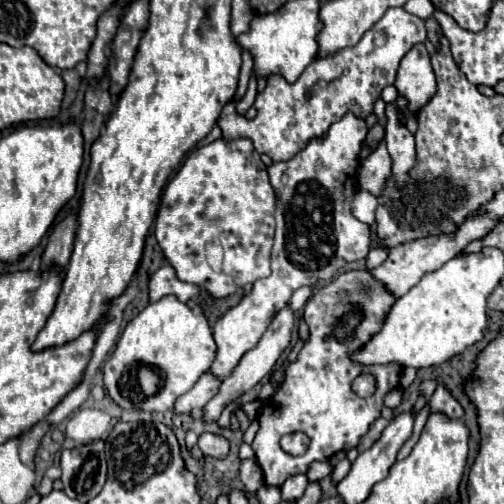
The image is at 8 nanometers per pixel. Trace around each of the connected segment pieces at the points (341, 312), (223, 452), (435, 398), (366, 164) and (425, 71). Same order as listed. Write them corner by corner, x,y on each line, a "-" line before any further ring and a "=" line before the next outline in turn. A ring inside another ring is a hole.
368,270
342,272
328,286
318,288
306,302
304,320
310,328
310,340
300,350
298,360
286,368
286,378
280,388
274,396
264,400
258,410
260,430
252,448
266,486
280,486
288,476
306,472
312,462
330,460
340,450
356,448
360,436
364,436
370,424
380,418
384,406
382,398
398,386
400,366
360,366
352,364
348,354
380,330
392,304
392,294
386,292
382,284
376,284
-
324,336
328,336
330,342
324,342
-
360,374
372,374
376,378
376,392
368,398
360,398
352,390
352,382
-
286,432
304,432
310,438
310,446
302,456
292,456
280,448
280,438
=
204,432
198,440
198,446
206,456
212,456
212,458
226,458
230,452
230,442
224,436
214,432
=
438,386
434,390
434,394
428,398
428,406
430,406
430,412
440,412
450,420
464,416
462,406
450,396
450,392
444,386
=
382,142
368,158
364,158
360,162
358,180
360,180
362,188
366,188
368,192
378,196
382,192
382,188
384,188
386,178
392,172
390,168
392,168
392,160
390,160
390,154
386,150
386,144
=
414,44
412,50
402,58
394,86
408,98
408,108
414,114
432,98
436,92
436,78
430,66
430,54
426,52
424,44

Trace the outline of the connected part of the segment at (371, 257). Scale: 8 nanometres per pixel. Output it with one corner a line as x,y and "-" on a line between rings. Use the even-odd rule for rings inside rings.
372,246
370,252
368,252
368,256
366,256
366,268
368,268
368,270
374,270
376,266
380,266
380,264
386,260
386,256
388,256
388,250

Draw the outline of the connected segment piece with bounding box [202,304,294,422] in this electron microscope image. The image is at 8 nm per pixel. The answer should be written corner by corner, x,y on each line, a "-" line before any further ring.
286,304
276,316
274,316
274,320
270,322
270,326
268,326
268,330
264,332
264,336
260,338
260,342
258,342
258,346
256,348
252,348
252,350
248,350
244,356
242,356
242,360
238,362
238,366
234,368
234,372
232,372
232,376
230,378
226,378
226,380
222,380
222,384
220,384
220,392
204,406
204,414
202,414
202,420
208,420
208,422
212,422
212,420
218,420
218,416
222,414
222,410
224,410
224,406
228,404
228,402
232,402
232,400
236,400
236,398
240,398
244,392
248,392
248,390
252,390
266,374
270,374
270,370
274,368
274,364
276,364
276,360
282,356
282,352
290,346
290,338
292,338
292,330
294,330
294,310
292,310
292,306
290,304

